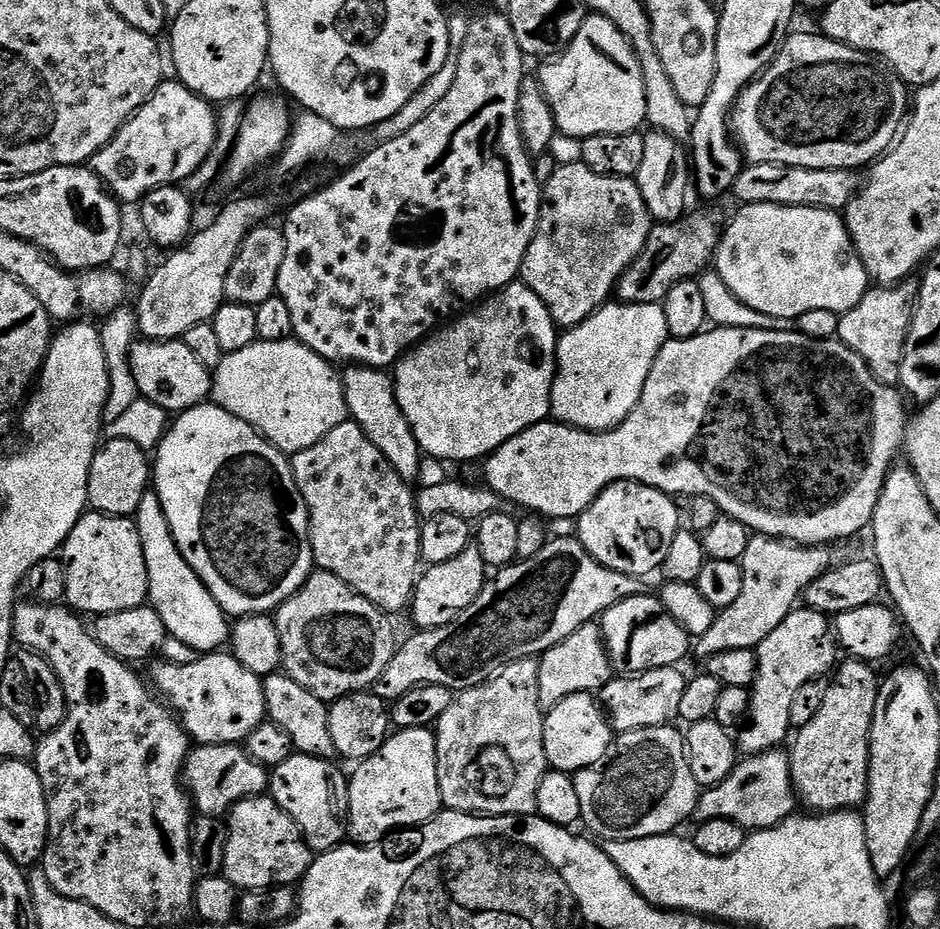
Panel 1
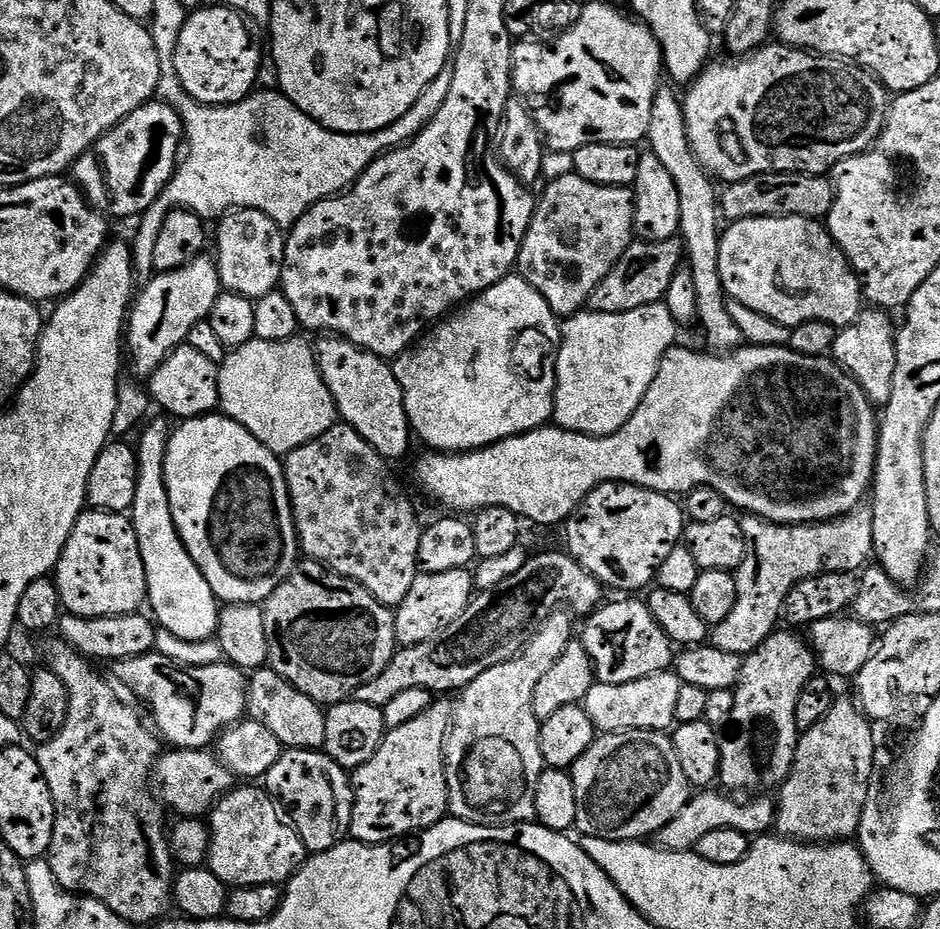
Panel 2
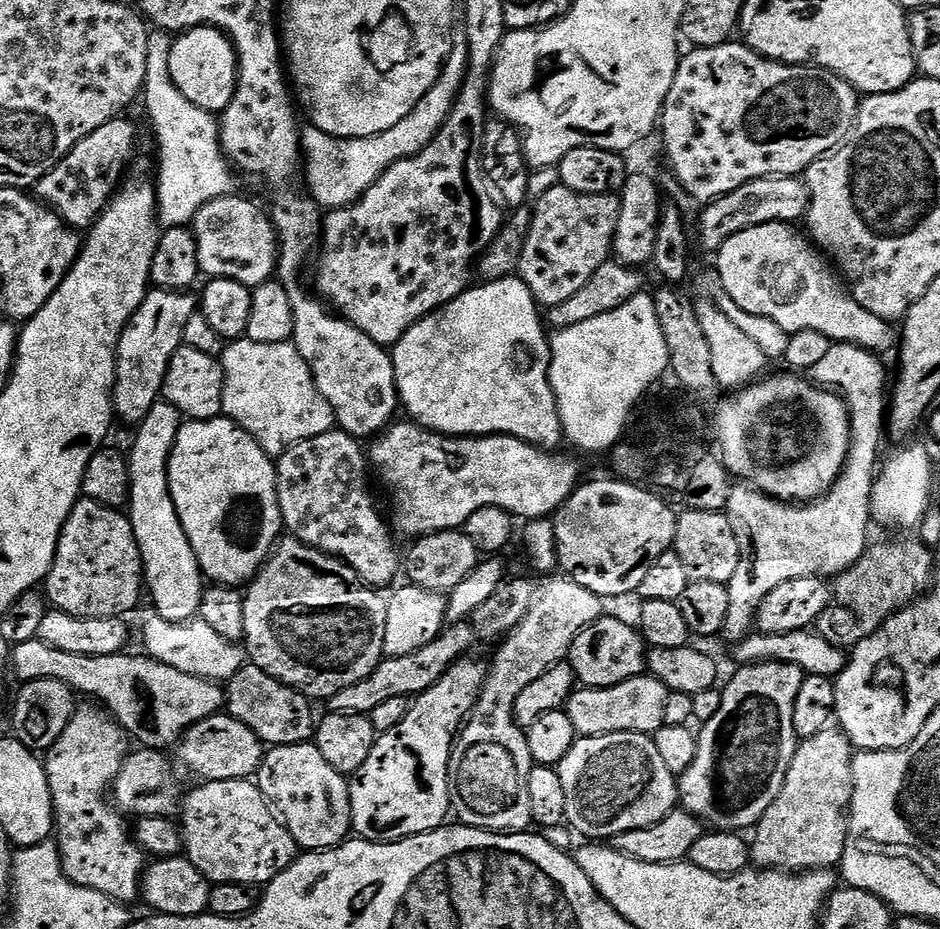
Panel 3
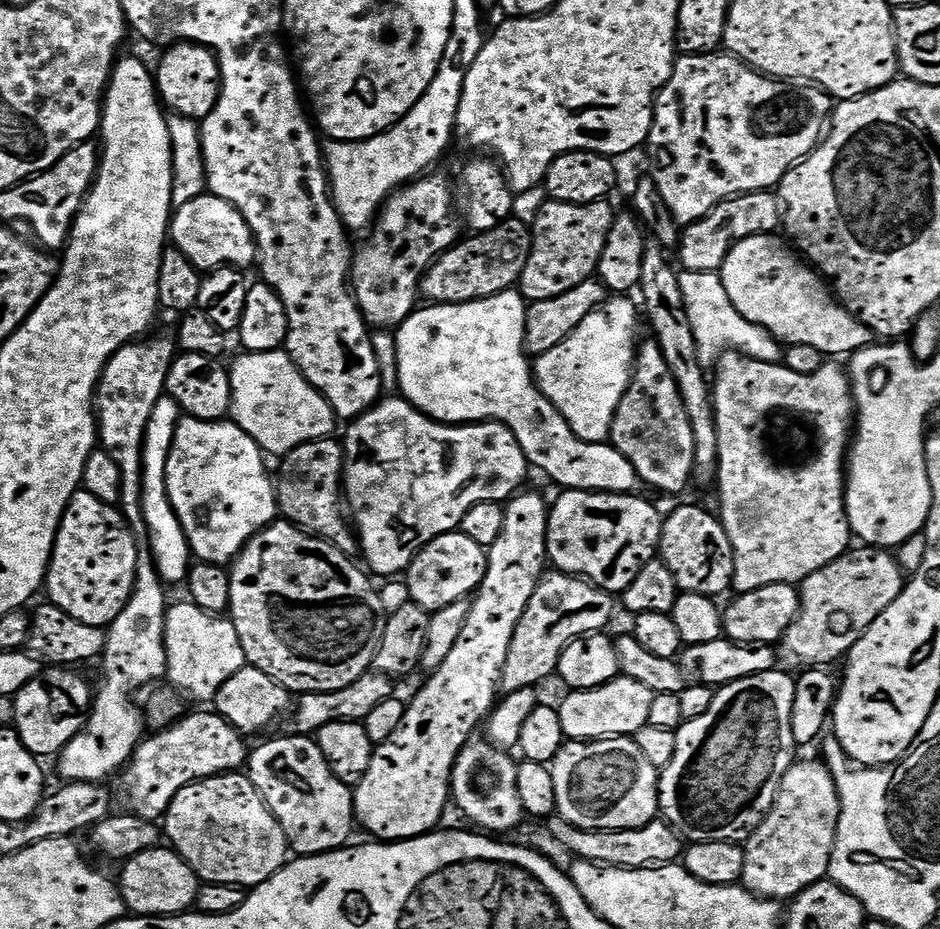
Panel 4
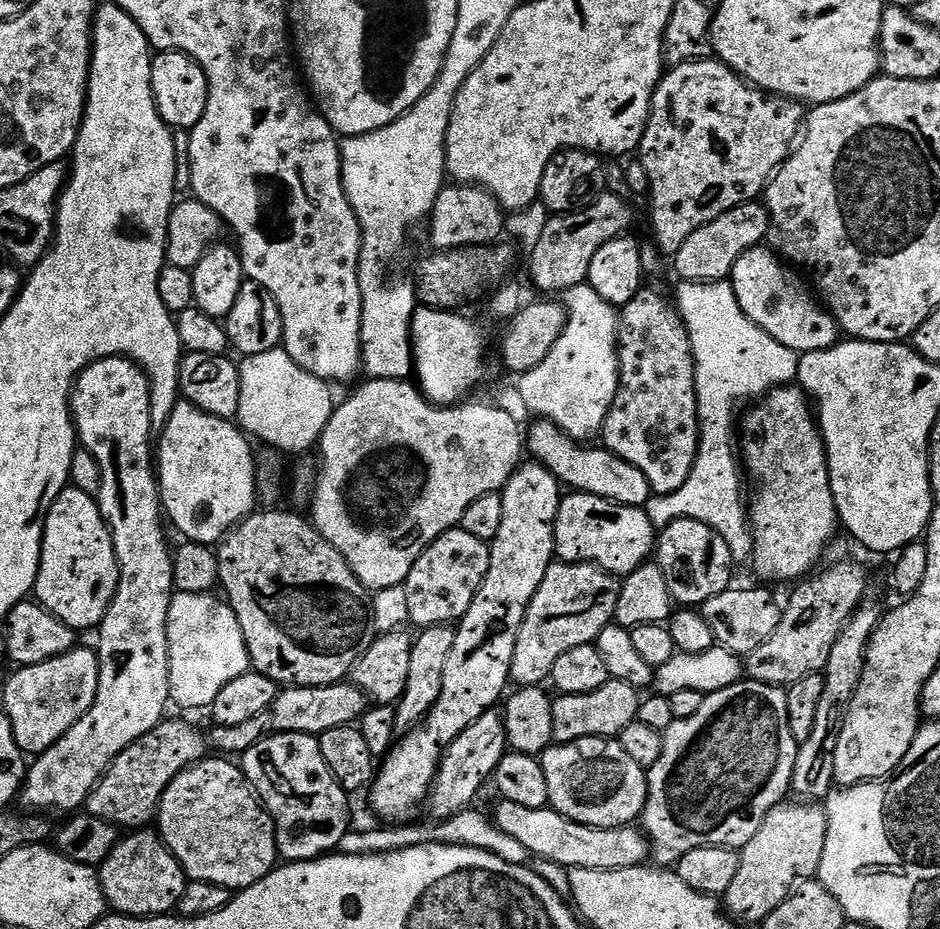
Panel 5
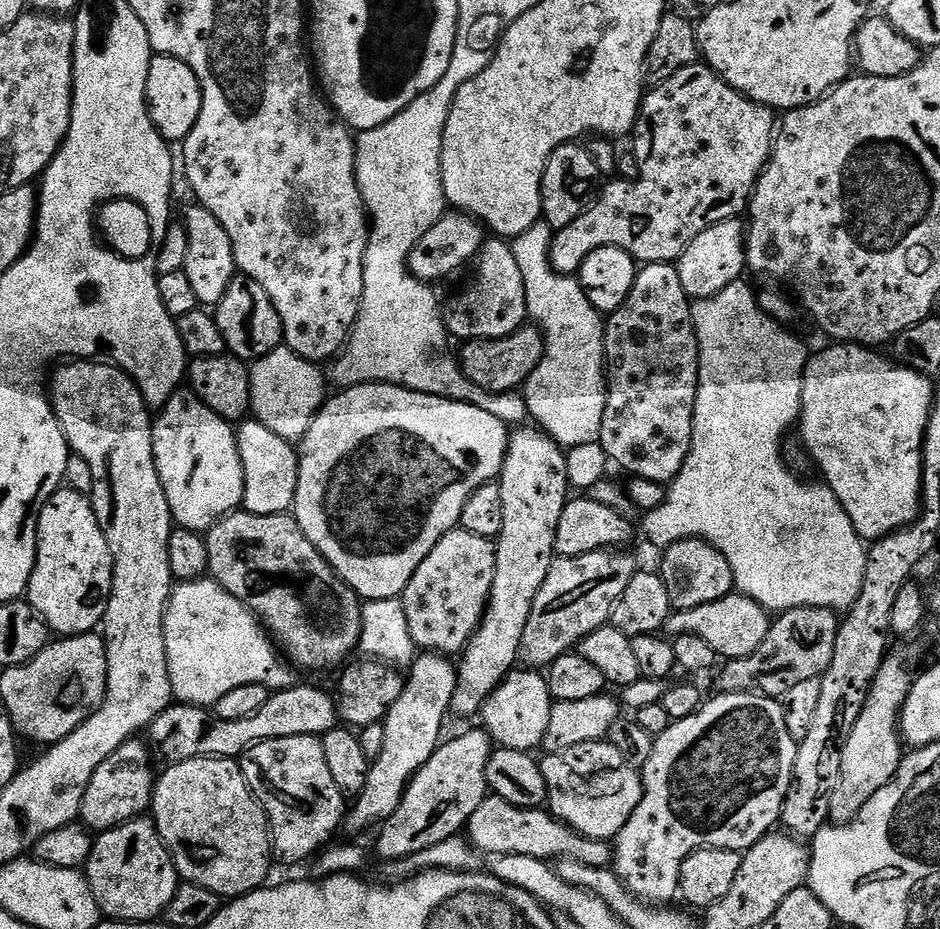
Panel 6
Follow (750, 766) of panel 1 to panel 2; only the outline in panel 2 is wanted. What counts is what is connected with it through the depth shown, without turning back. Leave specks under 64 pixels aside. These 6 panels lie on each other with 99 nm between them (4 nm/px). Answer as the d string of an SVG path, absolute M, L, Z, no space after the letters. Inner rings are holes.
M700 790L689 798L686 806L682 806L682 810L678 810L678 814L674 814L670 822L666 822L663 830L656 833L655 843L671 852L690 852L702 839L702 834L710 834L710 830L738 830L745 832L750 838L755 838L773 827L776 820L776 805L771 799L767 800L767 795L760 794L755 798L748 798L752 800L743 804L740 801L743 799L733 798L723 791L720 791L721 793L712 791L714 790Z

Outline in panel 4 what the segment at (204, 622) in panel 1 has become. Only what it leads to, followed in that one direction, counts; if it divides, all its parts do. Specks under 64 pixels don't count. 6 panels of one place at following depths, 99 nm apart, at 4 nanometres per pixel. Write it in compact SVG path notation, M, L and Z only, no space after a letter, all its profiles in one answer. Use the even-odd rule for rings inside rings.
M163 397L154 406L150 414L150 422L146 426L144 435L144 477L142 478L142 514L144 515L144 527L146 537L148 536L147 547L156 561L156 569L160 579L165 585L183 585L188 578L188 570L193 563L192 550L188 546L188 539L182 530L182 522L178 522L178 514L174 514L172 503L168 497L166 486L166 462L170 450L174 446L174 434L176 427L180 424L182 413L178 402L171 397Z

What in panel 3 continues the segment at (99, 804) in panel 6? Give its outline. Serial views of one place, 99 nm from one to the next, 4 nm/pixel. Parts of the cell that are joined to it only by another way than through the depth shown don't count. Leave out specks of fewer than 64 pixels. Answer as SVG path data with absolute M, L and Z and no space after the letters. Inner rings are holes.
M219 712L196 723L181 736L177 745L179 760L203 781L251 779L264 761L265 745L250 728L226 712Z

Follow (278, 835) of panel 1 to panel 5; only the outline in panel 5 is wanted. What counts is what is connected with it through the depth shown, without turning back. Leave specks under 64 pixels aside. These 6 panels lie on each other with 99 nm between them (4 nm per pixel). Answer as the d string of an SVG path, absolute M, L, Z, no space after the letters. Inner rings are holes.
M228 758L216 759L220 760L203 759L178 774L166 786L160 799L158 831L189 881L214 882L214 886L243 890L265 880L277 867L276 824L260 803L251 782L244 777L243 767L239 763L231 764Z

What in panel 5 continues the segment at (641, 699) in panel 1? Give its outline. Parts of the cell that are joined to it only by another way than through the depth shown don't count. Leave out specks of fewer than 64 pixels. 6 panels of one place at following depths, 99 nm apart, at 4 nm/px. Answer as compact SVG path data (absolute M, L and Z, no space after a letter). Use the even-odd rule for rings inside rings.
M609 679L598 690L584 696L557 695L552 701L552 738L556 744L572 744L583 736L616 738L639 717L641 693L626 682Z

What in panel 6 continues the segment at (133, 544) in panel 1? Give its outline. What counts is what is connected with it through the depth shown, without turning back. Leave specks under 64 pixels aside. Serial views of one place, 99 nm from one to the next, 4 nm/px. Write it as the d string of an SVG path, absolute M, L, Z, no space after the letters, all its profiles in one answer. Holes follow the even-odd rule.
M64 486L40 507L36 568L26 599L36 615L61 637L83 636L101 627L112 593L112 555L106 534L85 493Z

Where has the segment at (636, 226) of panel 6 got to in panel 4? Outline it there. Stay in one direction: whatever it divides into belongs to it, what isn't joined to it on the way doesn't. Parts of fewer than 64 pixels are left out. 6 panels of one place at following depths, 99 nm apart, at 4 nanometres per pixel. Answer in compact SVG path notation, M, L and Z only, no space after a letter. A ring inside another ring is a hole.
M684 54L677 59L672 68L670 78L664 83L664 88L656 96L656 106L652 110L652 129L646 141L648 156L652 159L650 174L656 179L658 190L668 203L668 209L672 211L677 224L687 226L698 222L714 206L718 206L723 200L731 196L741 196L747 192L767 192L779 185L780 179L787 174L795 164L808 157L818 147L826 129L830 124L830 117L834 111L833 97L829 96L823 88L815 86L801 86L796 82L773 80L770 76L764 76L755 68L749 68L743 60L736 59L731 54ZM549 199L548 203L542 206L538 218L530 226L532 249L518 283L518 291L525 301L558 298L558 294L566 294L566 290L574 290L574 286L579 286L581 282L591 280L597 275L602 250L606 246L606 238L610 234L614 219L614 211L612 212L608 203L607 199L602 199L593 204L563 204Z

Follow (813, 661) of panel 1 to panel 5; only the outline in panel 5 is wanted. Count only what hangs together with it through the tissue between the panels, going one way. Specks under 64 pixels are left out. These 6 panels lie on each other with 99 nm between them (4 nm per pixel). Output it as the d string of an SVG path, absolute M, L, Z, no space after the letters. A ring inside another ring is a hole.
M744 678L741 679L739 684L726 686L726 690L707 693L702 702L702 707L691 718L682 718L674 721L662 733L664 738L662 758L658 758L658 762L654 762L654 766L647 769L648 801L644 807L644 815L642 817L642 828L650 841L650 852L654 860L656 856L655 863L657 865L675 865L679 857L685 856L690 850L698 850L702 846L731 848L733 850L744 848L746 842L750 842L750 838L754 838L754 834L758 834L758 826L762 826L766 814L770 814L770 810L775 804L781 803L787 797L784 795L789 795L794 766L796 765L798 745L794 742L794 734L790 734L790 722L786 714L787 697L788 693L783 687L775 684L763 684L761 680L755 678Z

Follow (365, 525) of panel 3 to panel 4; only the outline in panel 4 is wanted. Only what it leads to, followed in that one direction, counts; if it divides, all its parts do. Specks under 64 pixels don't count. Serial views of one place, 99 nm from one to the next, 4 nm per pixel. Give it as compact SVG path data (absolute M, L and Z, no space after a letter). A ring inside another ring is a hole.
M325 438L306 442L290 450L279 464L280 477L277 475L274 480L279 515L302 531L309 532L311 536L330 542L347 556L355 557L358 552L358 537L342 511L341 441Z

